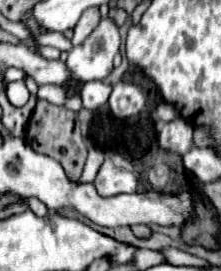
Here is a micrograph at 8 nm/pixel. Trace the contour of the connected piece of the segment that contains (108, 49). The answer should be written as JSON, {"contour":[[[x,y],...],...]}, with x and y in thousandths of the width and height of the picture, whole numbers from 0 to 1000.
{"contour":[[[466,66],[439,111],[303,207],[303,258],[339,295],[466,295],[511,258],[511,214],[538,192],[538,111],[502,66]]]}

